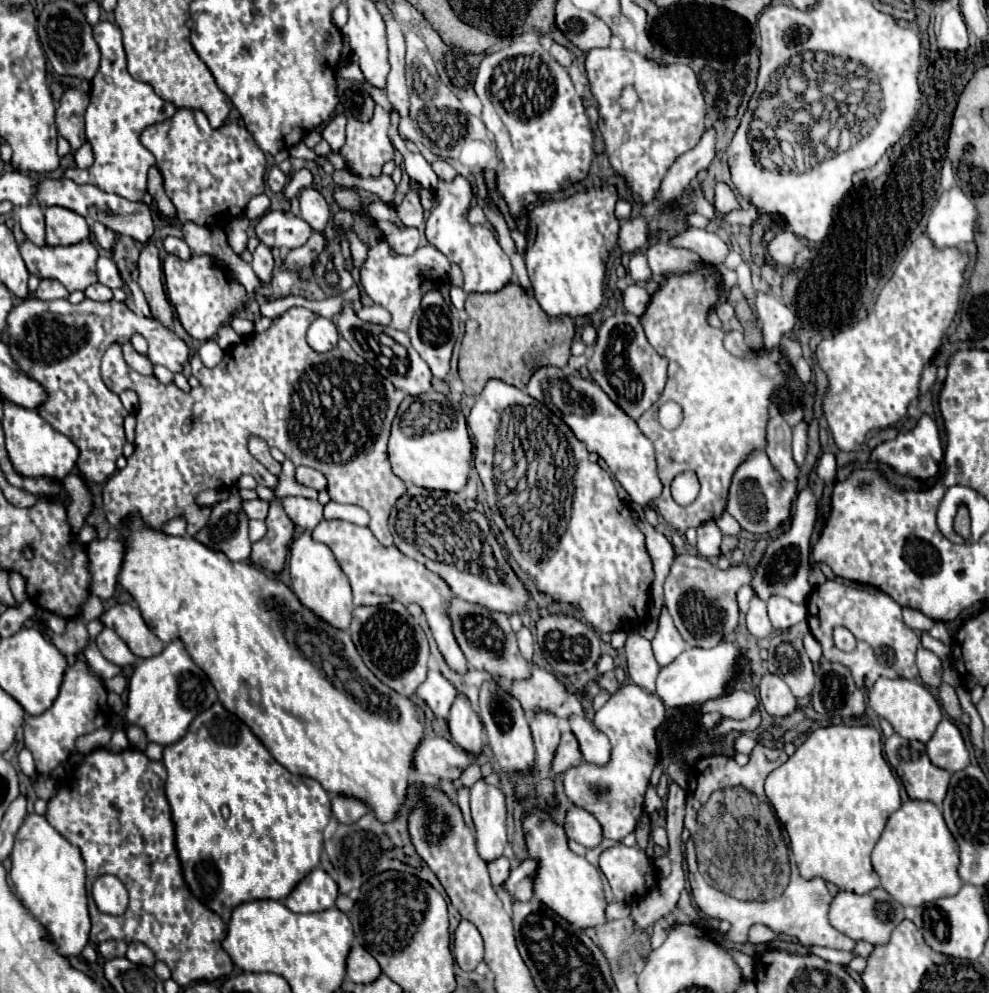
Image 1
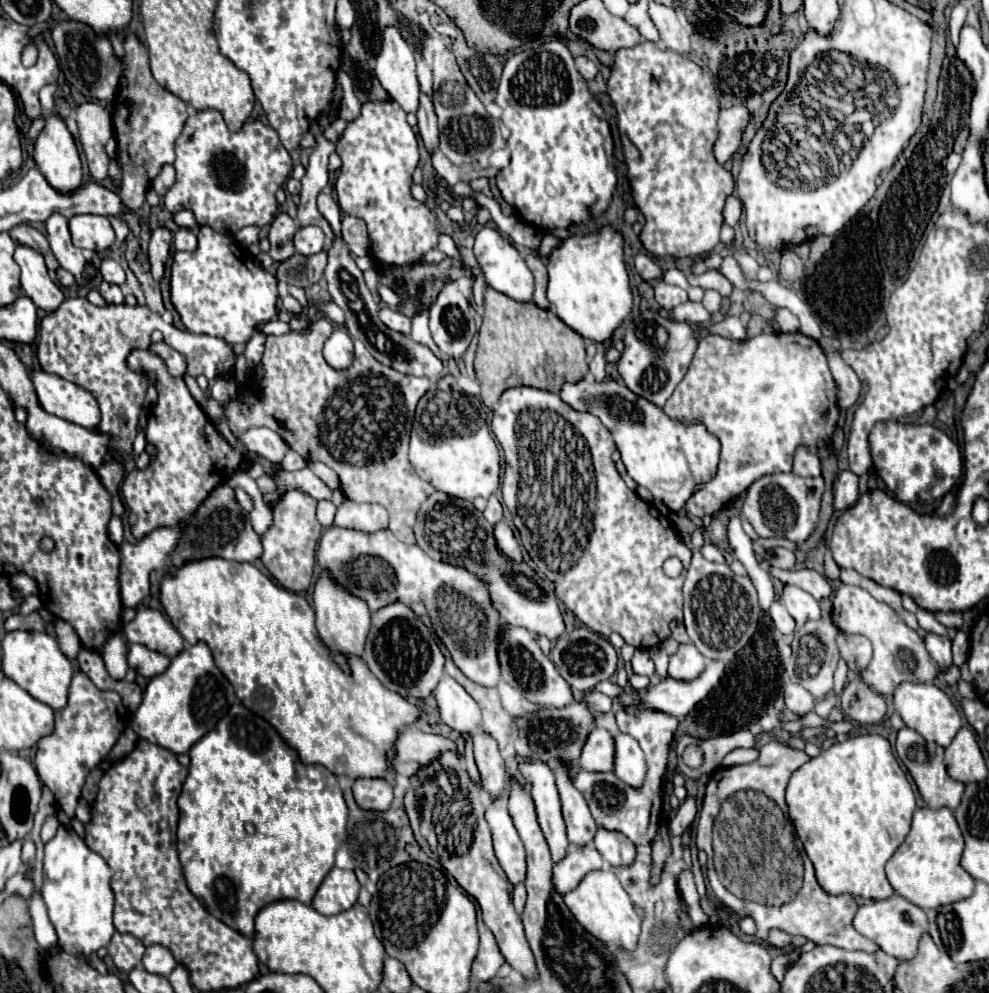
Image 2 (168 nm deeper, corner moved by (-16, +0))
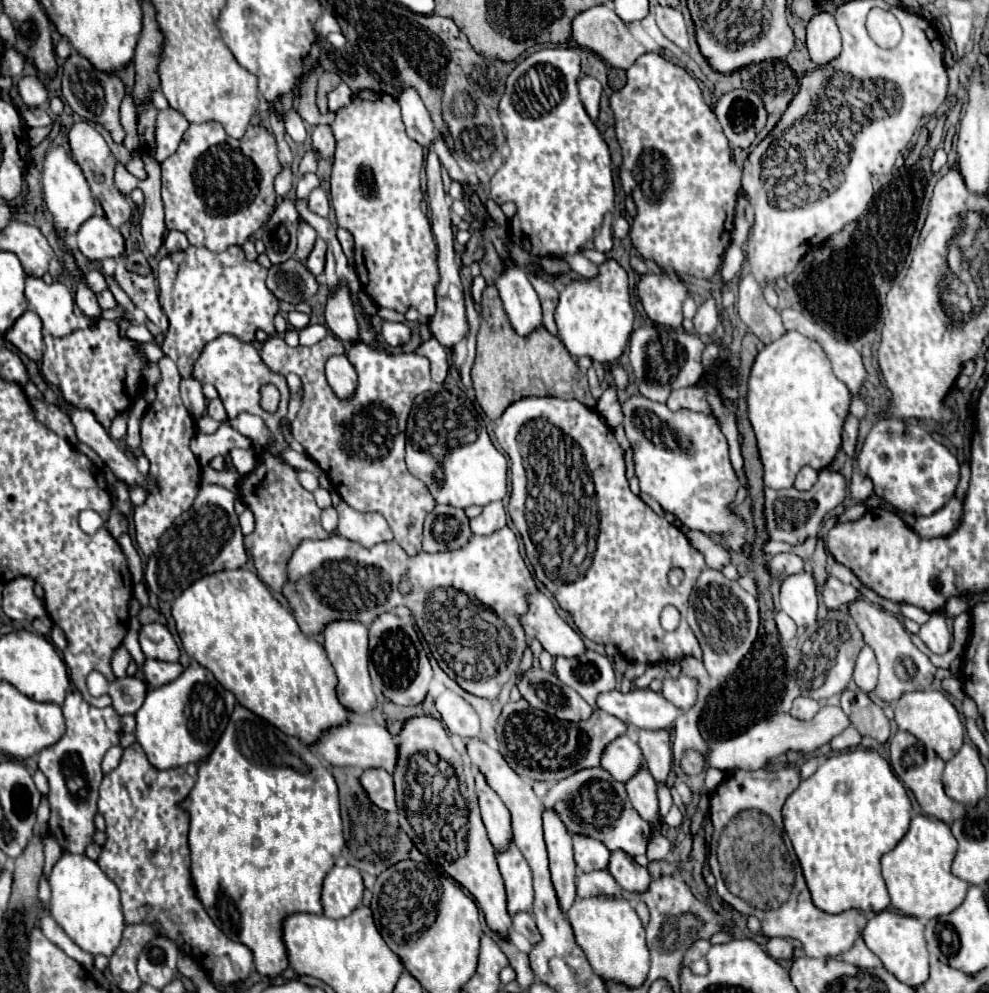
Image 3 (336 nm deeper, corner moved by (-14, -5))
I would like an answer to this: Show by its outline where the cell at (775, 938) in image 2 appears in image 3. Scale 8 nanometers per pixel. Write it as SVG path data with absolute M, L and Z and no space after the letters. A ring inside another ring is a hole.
M774 937L768 941L768 953L776 959L776 961L792 961L794 957L794 947L792 943L788 943L782 937Z

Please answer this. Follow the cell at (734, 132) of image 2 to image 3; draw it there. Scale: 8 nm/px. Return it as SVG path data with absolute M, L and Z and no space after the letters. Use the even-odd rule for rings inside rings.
M734 89L720 97L714 109L732 147L750 147L764 129L768 113L764 101L752 89Z

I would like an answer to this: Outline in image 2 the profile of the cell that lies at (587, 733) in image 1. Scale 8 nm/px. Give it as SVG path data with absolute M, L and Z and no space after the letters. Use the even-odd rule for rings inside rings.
M614 734L614 774L630 786L642 786L646 774L644 752L628 734Z

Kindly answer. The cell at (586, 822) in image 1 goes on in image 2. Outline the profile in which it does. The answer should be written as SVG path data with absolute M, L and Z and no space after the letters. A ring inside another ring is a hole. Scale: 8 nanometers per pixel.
M598 828L594 836L594 848L612 864L612 866L626 866L632 864L636 856L636 846L624 838L624 834L608 828Z

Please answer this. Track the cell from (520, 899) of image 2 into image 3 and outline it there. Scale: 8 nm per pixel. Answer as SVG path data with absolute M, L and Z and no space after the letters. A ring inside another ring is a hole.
M518 913L518 915L512 917L512 923L514 923L514 929L516 929L518 933L522 933L522 935L530 941L530 945L536 945L536 943L542 941L542 935L540 935L540 931L538 931L536 921L534 921L532 915Z

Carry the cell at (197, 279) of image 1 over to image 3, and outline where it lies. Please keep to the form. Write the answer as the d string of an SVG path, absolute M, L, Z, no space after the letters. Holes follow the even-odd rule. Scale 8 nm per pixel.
M188 247L180 253L170 253L160 259L158 265L158 283L160 283L160 305L170 321L168 335L164 339L162 351L178 365L182 377L192 375L192 367L200 357L206 343L216 339L222 333L236 335L242 341L254 341L256 331L266 331L274 335L274 315L278 313L278 299L270 295L266 287L266 269L258 261L248 261L242 247L230 247L224 253L214 253L206 247Z

